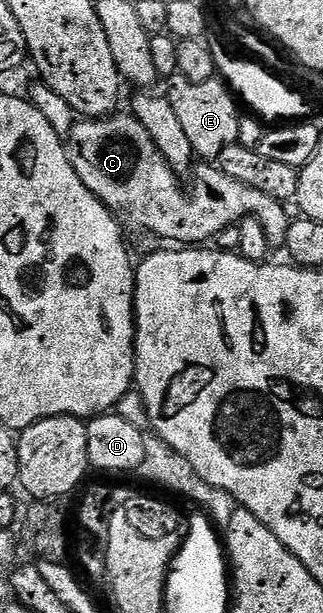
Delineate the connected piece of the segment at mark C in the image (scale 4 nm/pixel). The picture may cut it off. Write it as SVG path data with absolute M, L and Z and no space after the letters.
M122 112L79 120L68 134L68 152L76 175L109 209L127 213L142 228L182 247L201 246L246 217L258 217L271 246L285 242L292 217L286 214L287 206L283 202L228 175L214 163L202 163L193 170L194 190L185 193L178 182L179 174L166 162L144 123L133 112Z

